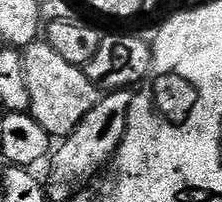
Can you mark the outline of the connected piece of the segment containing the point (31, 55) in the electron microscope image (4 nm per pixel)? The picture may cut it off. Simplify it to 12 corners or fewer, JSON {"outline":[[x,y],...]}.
{"outline":[[46,41],[22,48],[29,114],[66,137],[101,98]]}

